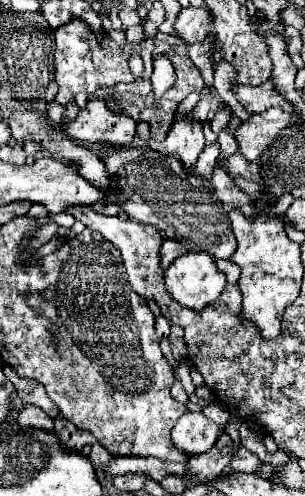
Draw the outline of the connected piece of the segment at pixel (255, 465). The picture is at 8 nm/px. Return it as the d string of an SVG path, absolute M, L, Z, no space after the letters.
M244 446L238 448L232 456L232 464L230 464L236 472L258 472L258 468L262 466L262 460L258 460L256 454L252 454L250 450L246 450Z

